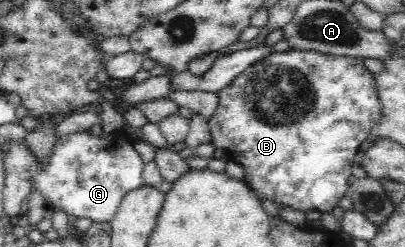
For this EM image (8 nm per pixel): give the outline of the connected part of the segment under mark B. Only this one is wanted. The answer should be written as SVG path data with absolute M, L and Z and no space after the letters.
M286 50L285 52L274 52L265 58L253 63L246 71L236 76L228 87L224 87L219 92L218 105L216 111L207 121L212 136L211 143L218 149L225 149L228 159L240 164L244 169L244 182L255 196L266 198L270 203L281 207L285 205L294 211L306 214L307 211L317 211L331 214L333 209L338 206L338 202L347 195L349 189L348 179L354 167L354 155L359 152L362 141L366 141L372 127L382 119L380 116L380 96L376 90L373 73L364 66L364 59L361 57L346 57L320 53L317 51Z

